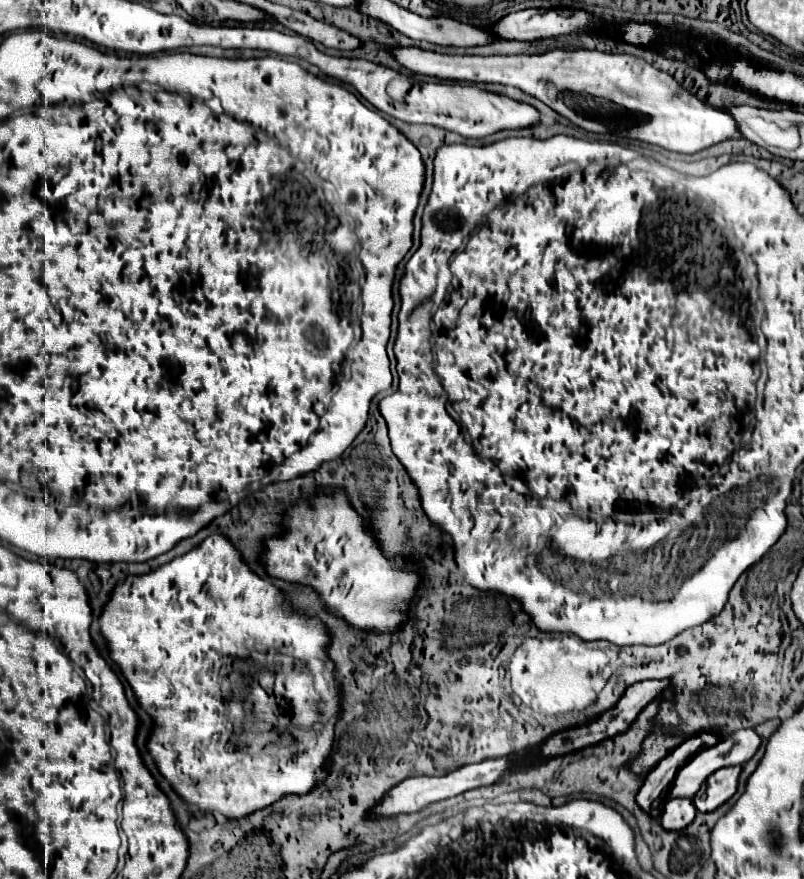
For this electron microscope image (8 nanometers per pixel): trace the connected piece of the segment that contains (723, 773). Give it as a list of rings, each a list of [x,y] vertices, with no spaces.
[[[721,768],[713,772],[705,782],[703,788],[695,794],[693,804],[699,812],[713,812],[721,804],[725,804],[737,792],[741,768]]]

